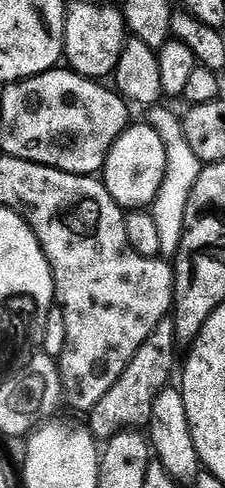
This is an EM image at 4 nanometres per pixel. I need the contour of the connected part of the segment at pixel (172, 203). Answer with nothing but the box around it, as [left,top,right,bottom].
[145,104,205,258]

